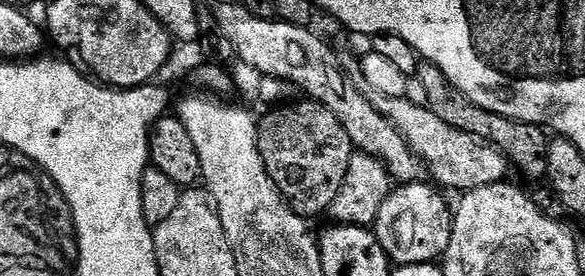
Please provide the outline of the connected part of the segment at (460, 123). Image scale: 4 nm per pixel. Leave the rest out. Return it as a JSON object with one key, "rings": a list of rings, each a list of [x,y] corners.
{"rings":[[[420,62],[417,77],[425,88],[426,107],[437,113],[441,121],[453,125],[453,129],[473,133],[473,137],[492,143],[507,158],[508,164],[514,170],[516,167],[525,178],[542,180],[546,176],[549,135],[539,124],[523,123],[520,119],[501,117],[497,113],[489,113],[489,109],[481,109],[481,105],[469,101],[469,97],[465,97],[465,93],[461,93],[461,89],[457,89],[457,85],[453,85],[449,77],[445,77],[445,73],[441,73],[441,69],[432,63]]]}

